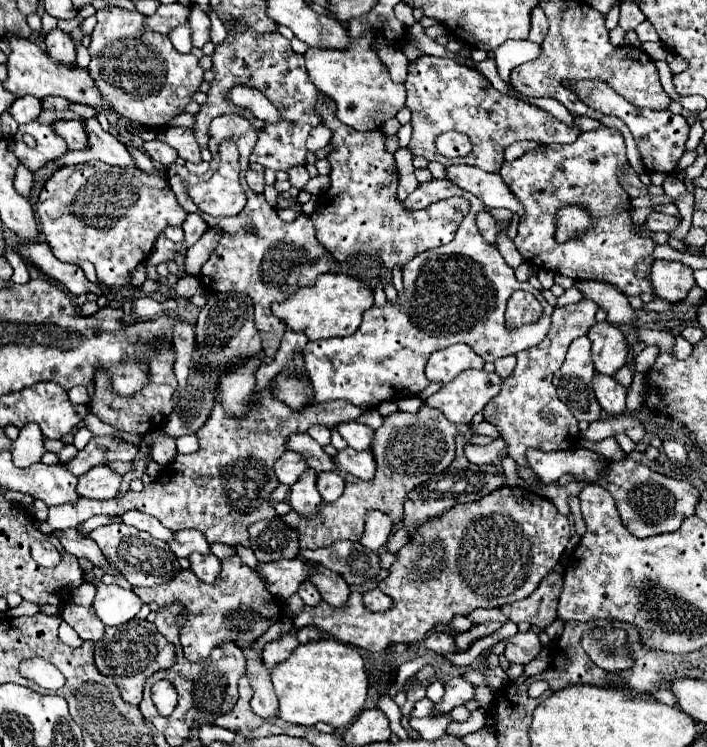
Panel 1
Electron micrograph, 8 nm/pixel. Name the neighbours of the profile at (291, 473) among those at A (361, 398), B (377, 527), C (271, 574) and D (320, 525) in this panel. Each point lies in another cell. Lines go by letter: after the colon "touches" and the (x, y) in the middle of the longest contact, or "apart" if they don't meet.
A: apart
B: apart
C: apart
D: apart

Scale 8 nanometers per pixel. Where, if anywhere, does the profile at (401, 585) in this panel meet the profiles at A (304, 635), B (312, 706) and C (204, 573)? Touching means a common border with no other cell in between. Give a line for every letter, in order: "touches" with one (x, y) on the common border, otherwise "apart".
A: touches (314, 627)
B: touches (340, 641)
C: apart

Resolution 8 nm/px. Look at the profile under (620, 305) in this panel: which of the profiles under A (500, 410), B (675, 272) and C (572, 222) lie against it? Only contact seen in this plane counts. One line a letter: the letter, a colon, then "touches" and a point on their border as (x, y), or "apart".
A: touches (592, 301)
B: apart
C: apart

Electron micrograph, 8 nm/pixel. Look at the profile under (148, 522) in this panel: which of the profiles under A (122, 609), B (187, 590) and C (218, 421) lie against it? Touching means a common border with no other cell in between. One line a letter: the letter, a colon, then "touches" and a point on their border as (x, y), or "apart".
A: apart
B: apart
C: touches (150, 515)

